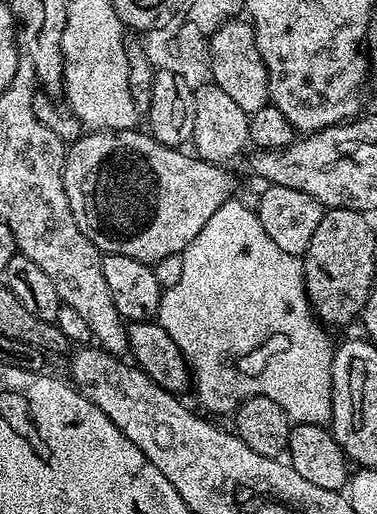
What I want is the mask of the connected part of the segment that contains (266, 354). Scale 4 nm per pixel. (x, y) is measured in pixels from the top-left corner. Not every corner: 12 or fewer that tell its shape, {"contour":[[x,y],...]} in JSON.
{"contour":[[222,203],[160,294],[199,408],[332,419],[304,266]]}

